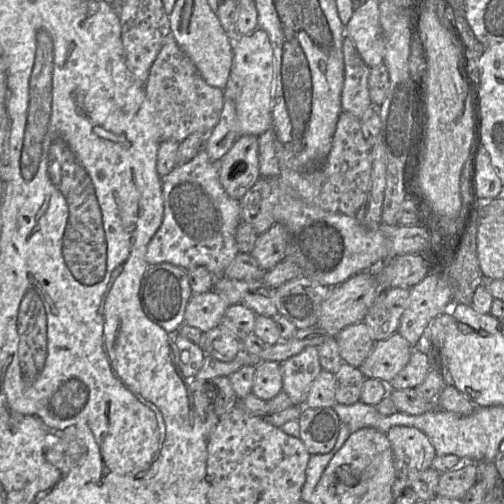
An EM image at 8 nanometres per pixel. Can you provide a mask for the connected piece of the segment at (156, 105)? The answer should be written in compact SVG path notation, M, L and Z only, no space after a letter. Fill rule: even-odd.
M171 35L153 62L145 84L147 98L161 130L161 140L181 143L194 133L209 134L219 121L223 89L208 85Z

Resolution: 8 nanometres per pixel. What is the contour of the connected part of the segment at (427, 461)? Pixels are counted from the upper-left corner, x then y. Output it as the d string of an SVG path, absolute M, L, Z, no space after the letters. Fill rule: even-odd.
M393 426L387 436L395 468L394 496L410 487L421 472L430 468L437 454L427 435L415 427Z

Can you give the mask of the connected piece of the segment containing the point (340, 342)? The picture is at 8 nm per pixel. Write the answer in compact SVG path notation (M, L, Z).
M363 321L346 326L335 338L342 362L357 368L372 352L376 342Z

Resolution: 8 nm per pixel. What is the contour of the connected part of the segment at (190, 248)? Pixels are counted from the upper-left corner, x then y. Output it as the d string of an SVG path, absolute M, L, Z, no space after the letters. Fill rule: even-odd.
M202 148L197 155L182 166L174 169L162 179L163 220L147 245L145 259L147 264L170 263L185 270L202 266L215 279L222 278L225 269L240 252L235 235L240 219L240 202L231 198L223 189L219 180L218 162L213 162Z

